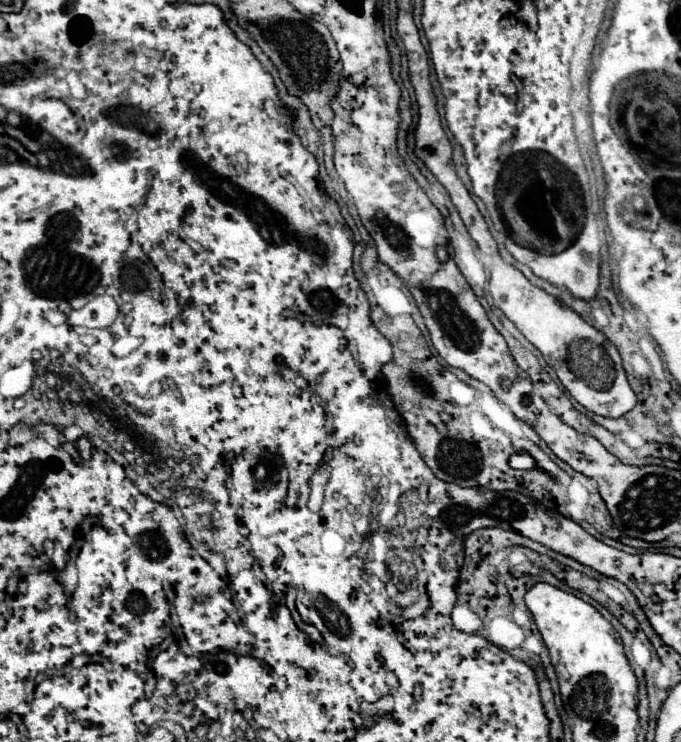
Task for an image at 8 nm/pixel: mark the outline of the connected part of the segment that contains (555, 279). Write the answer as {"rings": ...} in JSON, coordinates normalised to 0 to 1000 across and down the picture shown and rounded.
{"rings":[[[858,307],[858,313],[849,315],[846,326],[840,332],[834,332],[828,340],[822,342],[793,342],[784,337],[746,337],[761,353],[772,356],[784,372],[808,380],[811,385],[825,385],[831,388],[843,402],[852,404],[872,404],[878,396],[878,377],[881,377],[881,327],[888,321],[888,313],[878,313],[875,307]]]}

